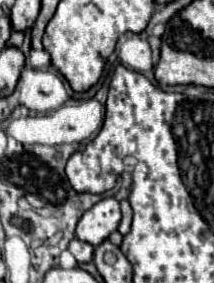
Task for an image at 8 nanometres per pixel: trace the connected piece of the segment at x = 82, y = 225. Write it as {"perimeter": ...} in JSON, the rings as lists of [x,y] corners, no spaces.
{"perimeter":[[[104,197],[80,217],[76,225],[76,237],[96,247],[104,239],[108,239],[112,231],[118,229],[118,223],[120,223],[118,201],[114,197]]]}

